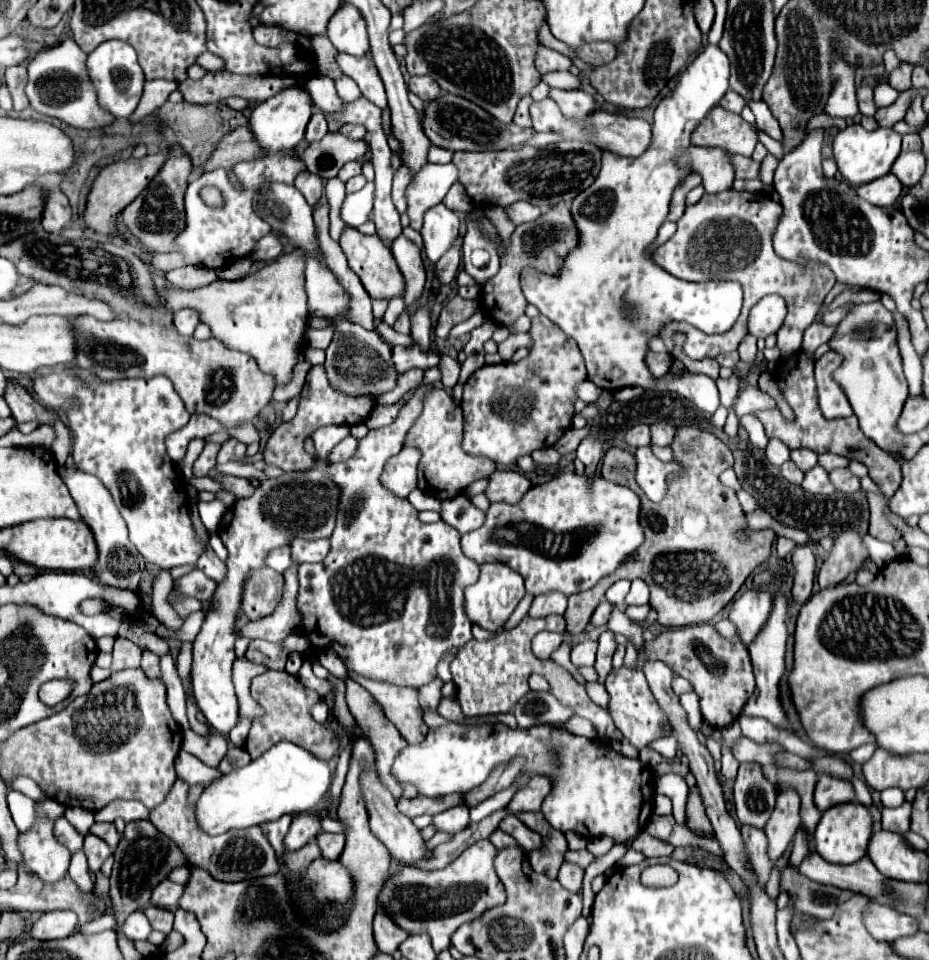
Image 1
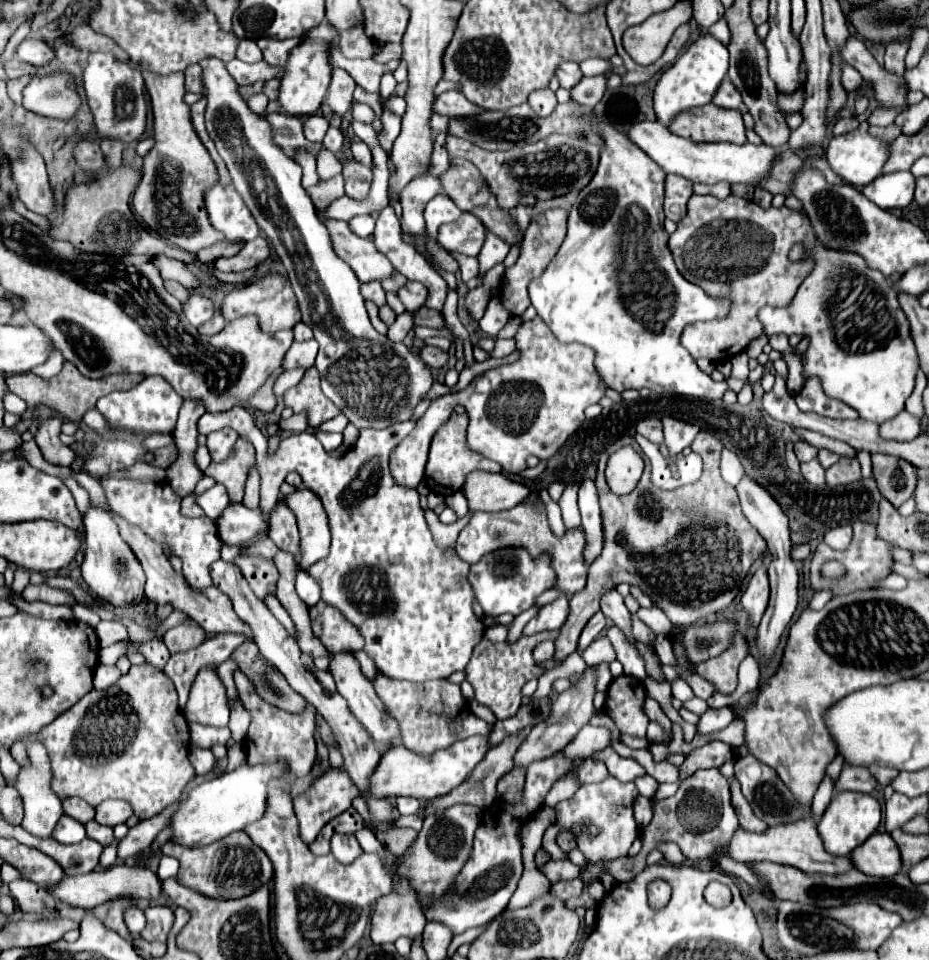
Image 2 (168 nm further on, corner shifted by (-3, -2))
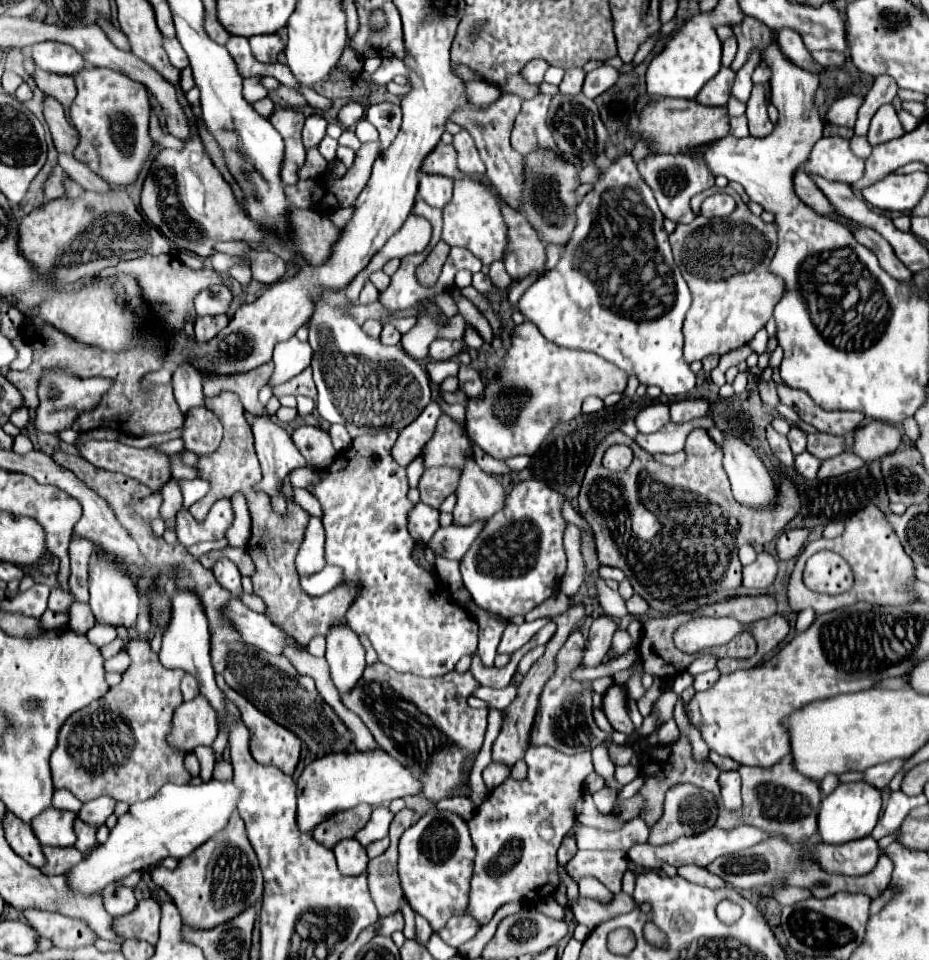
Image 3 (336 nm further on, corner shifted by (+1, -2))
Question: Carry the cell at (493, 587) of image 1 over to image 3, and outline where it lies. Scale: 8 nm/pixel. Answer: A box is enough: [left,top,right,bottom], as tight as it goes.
[461,479,567,617]

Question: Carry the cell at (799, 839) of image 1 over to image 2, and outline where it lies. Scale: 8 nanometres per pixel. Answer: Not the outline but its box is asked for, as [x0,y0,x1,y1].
[813,775,833,817]

